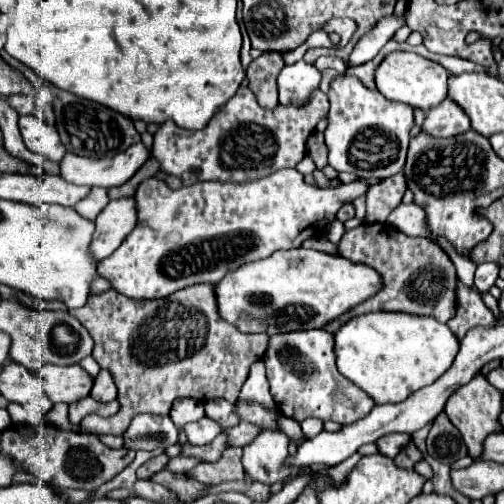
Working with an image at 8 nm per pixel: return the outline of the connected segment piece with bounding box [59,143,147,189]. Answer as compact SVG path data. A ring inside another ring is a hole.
M137 143L111 159L87 159L67 153L59 167L61 177L69 183L111 189L129 181L145 161L147 149L143 143Z

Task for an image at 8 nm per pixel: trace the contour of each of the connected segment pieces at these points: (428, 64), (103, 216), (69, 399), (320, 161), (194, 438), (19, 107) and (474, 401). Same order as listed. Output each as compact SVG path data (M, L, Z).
M391 51L375 69L375 87L379 89L379 93L383 93L391 101L401 101L423 111L437 107L443 99L447 99L447 79L449 73L435 61L409 51Z
M115 199L99 213L95 221L93 239L89 245L89 255L95 263L109 257L119 243L135 227L135 201L133 199Z
M45 365L37 373L45 385L45 391L53 403L75 403L91 393L93 379L79 365L53 367Z
M315 131L315 133L309 135L309 139L307 139L307 155L315 161L317 169L323 169L329 163L327 161L327 147L325 147L321 131Z
M203 417L199 421L193 421L193 423L185 425L183 431L185 431L187 441L191 445L207 445L221 433L219 425L215 421L211 421L209 417Z
M13 95L13 97L7 97L7 103L9 103L19 115L29 115L29 113L33 113L33 97L31 97L31 95Z
M477 373L465 387L457 389L449 397L449 401L445 405L445 413L451 419L451 423L461 431L461 437L469 449L469 455L475 461L481 459L485 437L491 433L501 433L501 423L499 423L501 411L503 411L503 393L497 391L493 385L489 385L485 375L481 375L481 373Z

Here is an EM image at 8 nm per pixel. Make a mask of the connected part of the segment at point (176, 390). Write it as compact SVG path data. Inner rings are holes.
M209 283L191 285L165 299L153 299L153 301L135 301L109 289L105 293L91 295L81 309L73 309L69 313L93 337L95 347L91 355L101 369L107 369L113 375L113 381L119 389L121 409L117 415L109 419L103 419L99 415L87 415L79 423L83 433L93 433L93 435L123 435L133 415L137 413L169 415L173 401L179 397L191 397L197 401L225 399L229 403L235 403L239 399L241 385L245 383L251 365L263 359L265 347L269 343L265 333L245 335L237 331L233 325L225 323L219 317L215 291L213 291L213 285Z

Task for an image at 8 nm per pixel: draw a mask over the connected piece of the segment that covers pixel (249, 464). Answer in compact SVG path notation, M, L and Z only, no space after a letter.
M263 429L263 433L247 447L243 447L243 467L253 481L273 485L301 475L303 468L285 467L289 439L281 431Z

